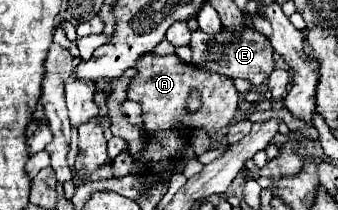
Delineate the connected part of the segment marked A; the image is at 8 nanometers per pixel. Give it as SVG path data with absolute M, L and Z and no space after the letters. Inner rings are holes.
M154 53L144 55L136 65L138 75L132 79L128 89L128 99L142 105L144 131L148 135L146 149L142 151L142 159L134 161L130 151L120 153L114 159L112 171L116 177L126 175L148 175L148 177L164 177L168 169L174 169L182 163L182 149L188 141L184 129L200 129L206 133L216 133L230 125L236 109L240 93L232 85L232 79L226 79L218 73L200 71L194 65L182 63L176 55L156 57ZM192 89L198 89L202 95L202 109L196 113L186 111L186 99Z

